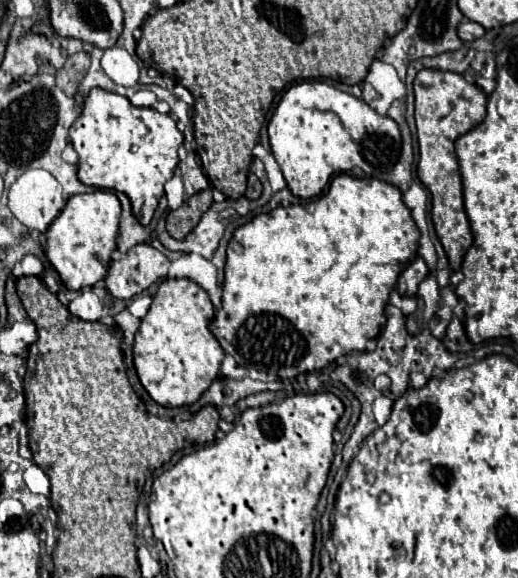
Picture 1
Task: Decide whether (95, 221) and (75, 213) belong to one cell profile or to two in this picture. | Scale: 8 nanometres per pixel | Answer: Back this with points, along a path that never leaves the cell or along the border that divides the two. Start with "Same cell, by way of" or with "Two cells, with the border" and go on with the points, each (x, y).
Same cell, by way of (87, 214)

